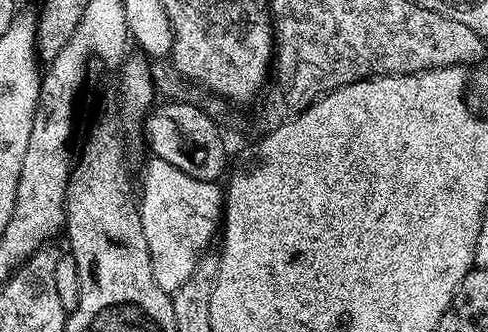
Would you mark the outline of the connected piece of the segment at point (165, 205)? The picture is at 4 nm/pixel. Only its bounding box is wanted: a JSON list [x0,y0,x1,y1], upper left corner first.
[137,158,225,293]

